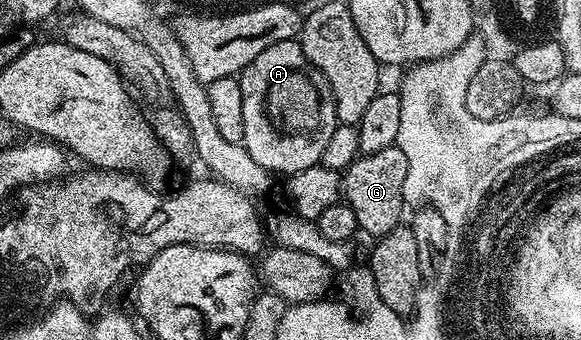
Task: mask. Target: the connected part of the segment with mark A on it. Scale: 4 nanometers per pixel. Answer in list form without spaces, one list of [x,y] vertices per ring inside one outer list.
[[[296,40],[270,44],[239,75],[242,88],[242,145],[273,175],[293,176],[319,163],[336,127],[336,105],[326,76],[308,65]]]

